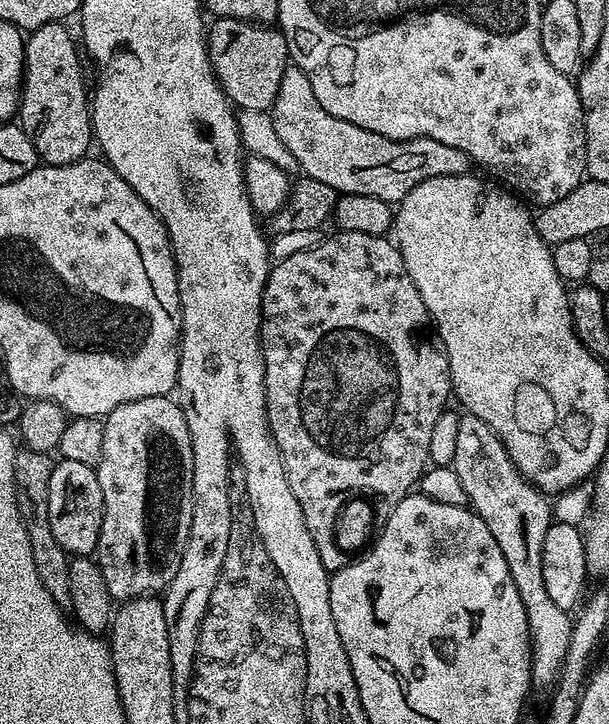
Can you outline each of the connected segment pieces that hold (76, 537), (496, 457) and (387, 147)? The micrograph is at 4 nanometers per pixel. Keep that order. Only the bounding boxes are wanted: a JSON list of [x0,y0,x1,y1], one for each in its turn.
[[48,459,104,557],[450,413,574,689],[270,66,470,202]]

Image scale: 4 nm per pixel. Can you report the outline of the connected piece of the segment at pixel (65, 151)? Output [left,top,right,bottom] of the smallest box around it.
[18,23,93,164]

